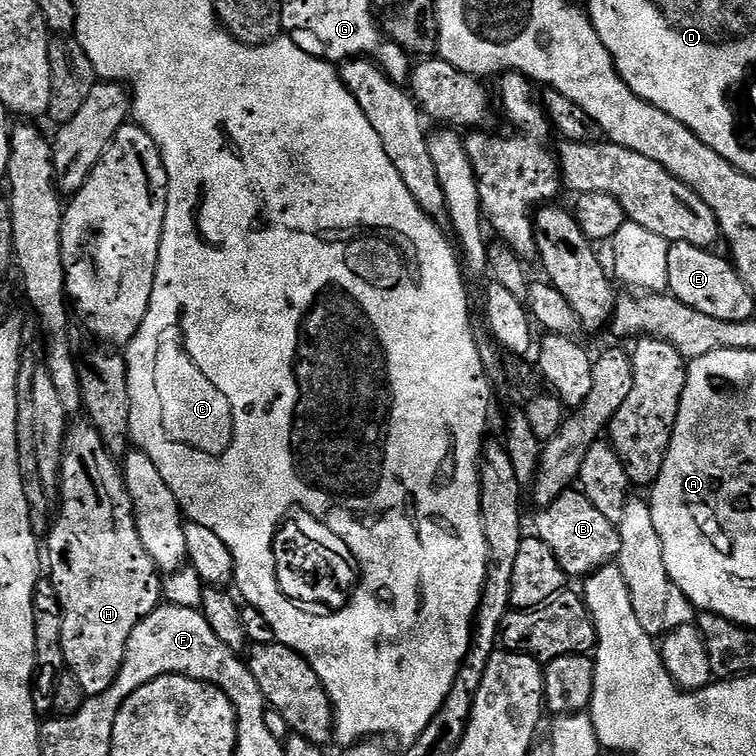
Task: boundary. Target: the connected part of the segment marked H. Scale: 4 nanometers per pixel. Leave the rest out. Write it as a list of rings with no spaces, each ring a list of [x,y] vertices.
[[[85,426],[85,428],[73,427],[69,431],[68,439],[64,441],[64,461],[60,471],[59,500],[60,517],[57,518],[56,525],[53,526],[52,533],[48,536],[48,544],[46,540],[46,576],[48,572],[49,578],[52,579],[52,588],[56,591],[57,598],[60,599],[60,652],[64,655],[65,665],[63,667],[74,674],[74,678],[82,686],[85,697],[97,696],[106,690],[110,690],[114,678],[118,678],[118,670],[122,666],[126,654],[126,642],[130,638],[134,626],[138,626],[138,622],[149,616],[161,603],[162,576],[156,564],[146,552],[145,547],[142,546],[142,540],[136,529],[136,511],[132,509],[132,499],[124,481],[121,465],[118,463],[117,457],[111,456],[106,450],[106,446],[96,428],[91,426]]]

